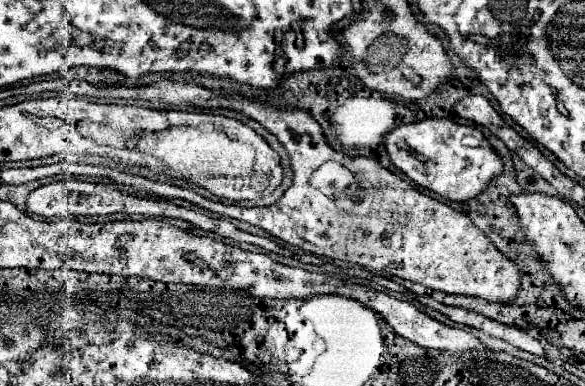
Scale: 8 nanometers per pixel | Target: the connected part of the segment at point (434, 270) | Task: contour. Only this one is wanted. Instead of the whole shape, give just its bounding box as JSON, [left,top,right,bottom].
[30,78,520,304]

